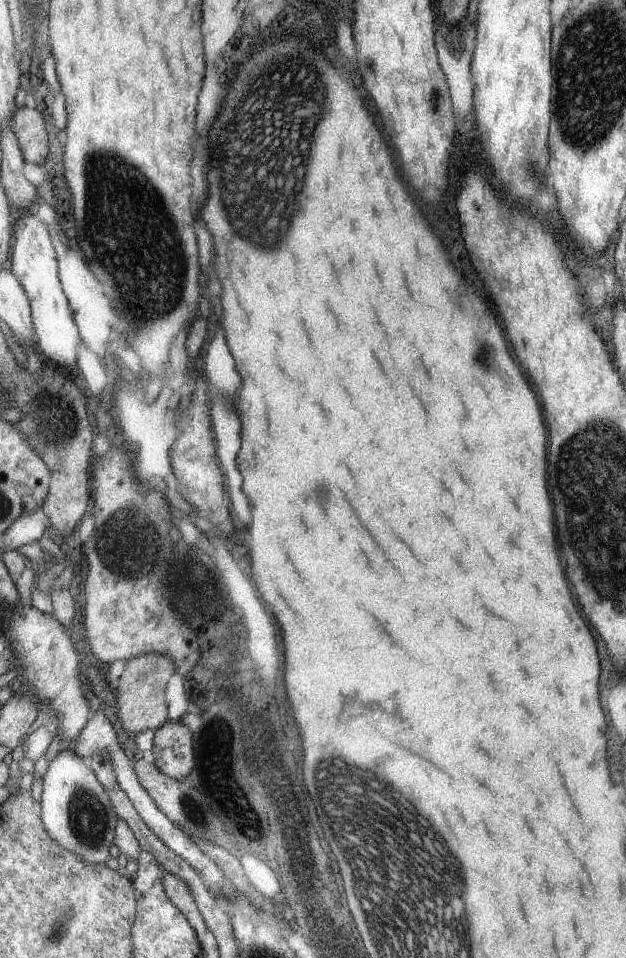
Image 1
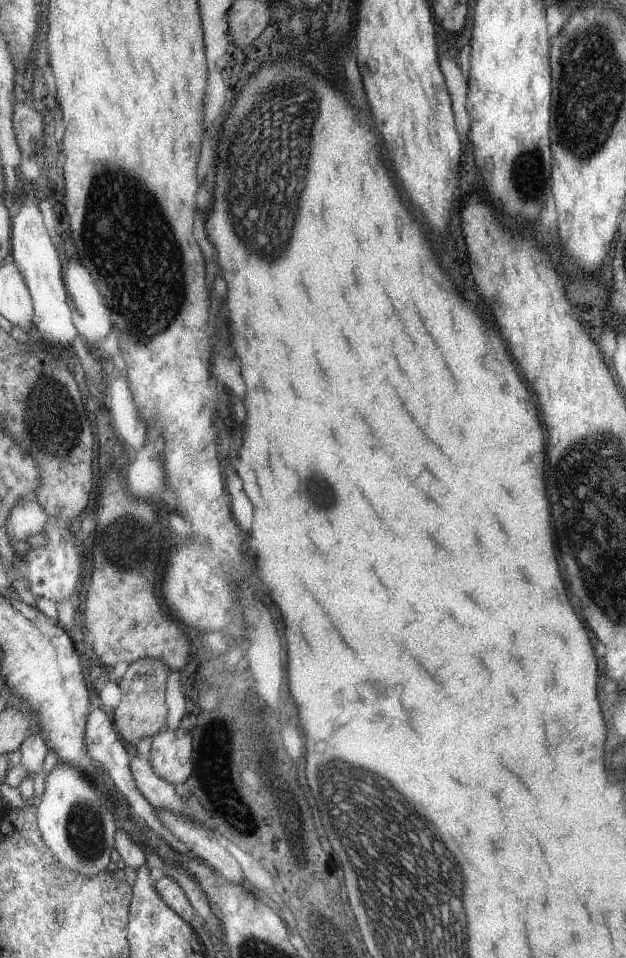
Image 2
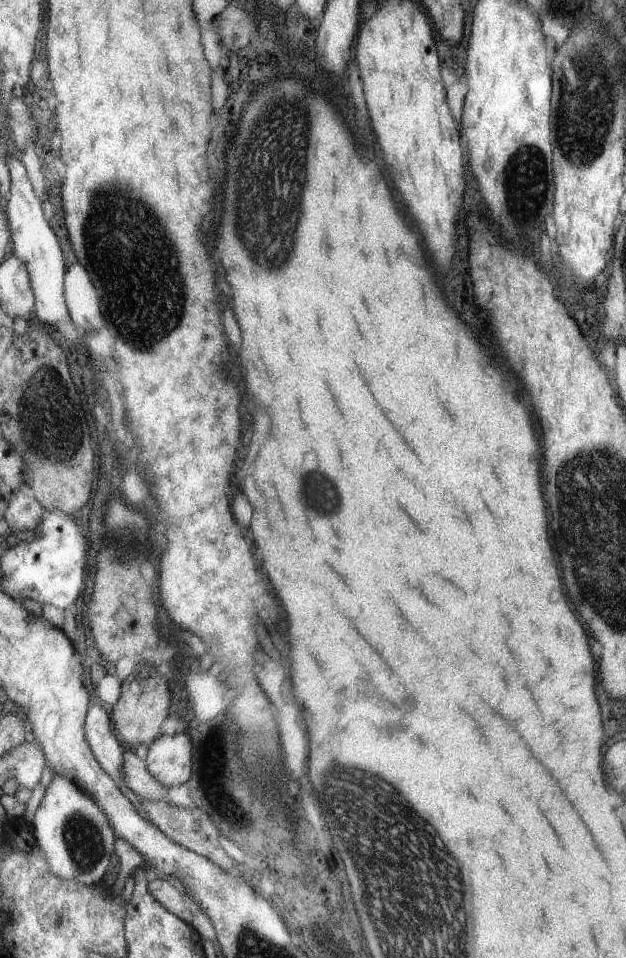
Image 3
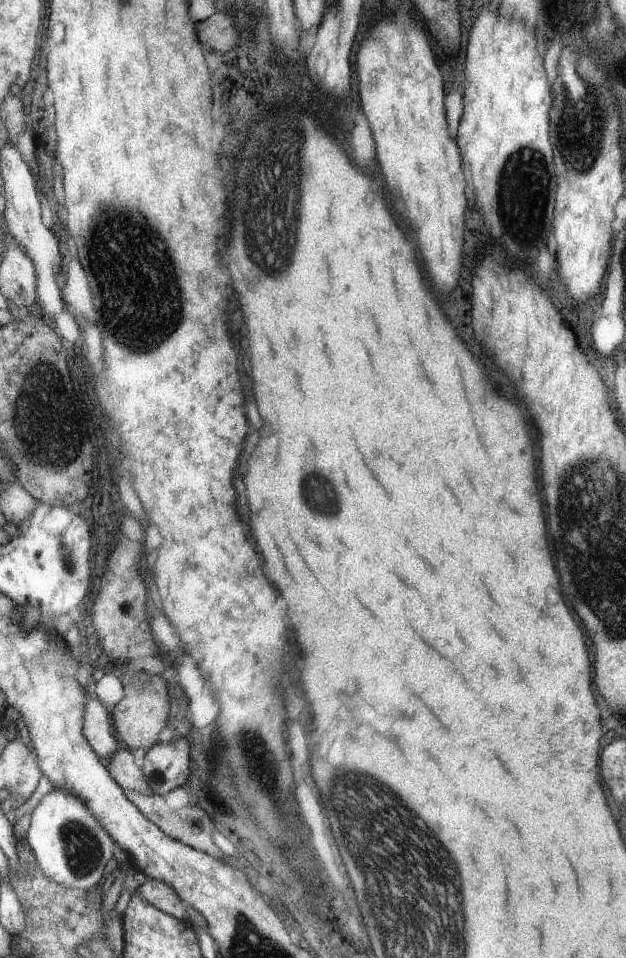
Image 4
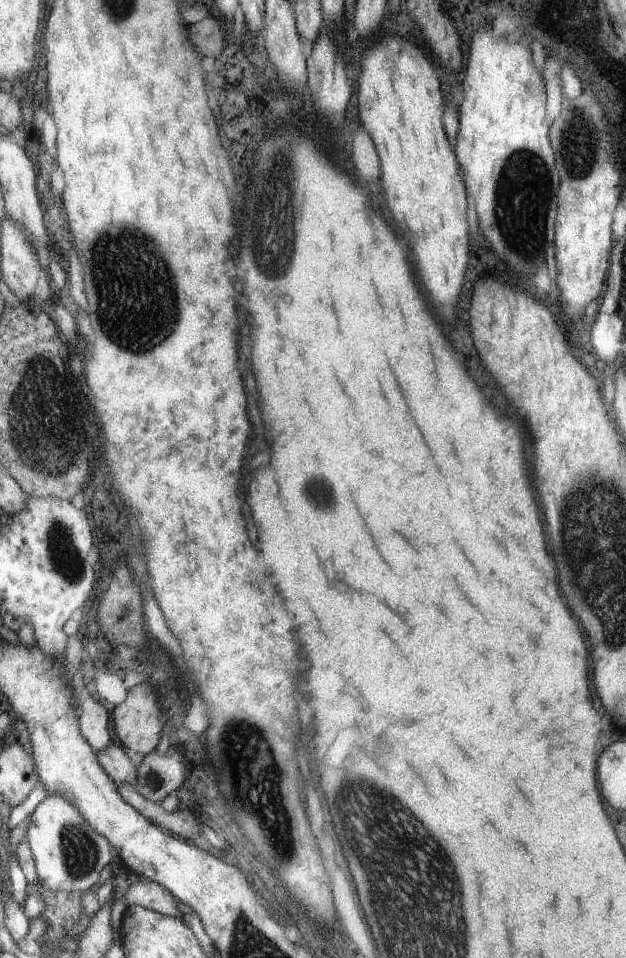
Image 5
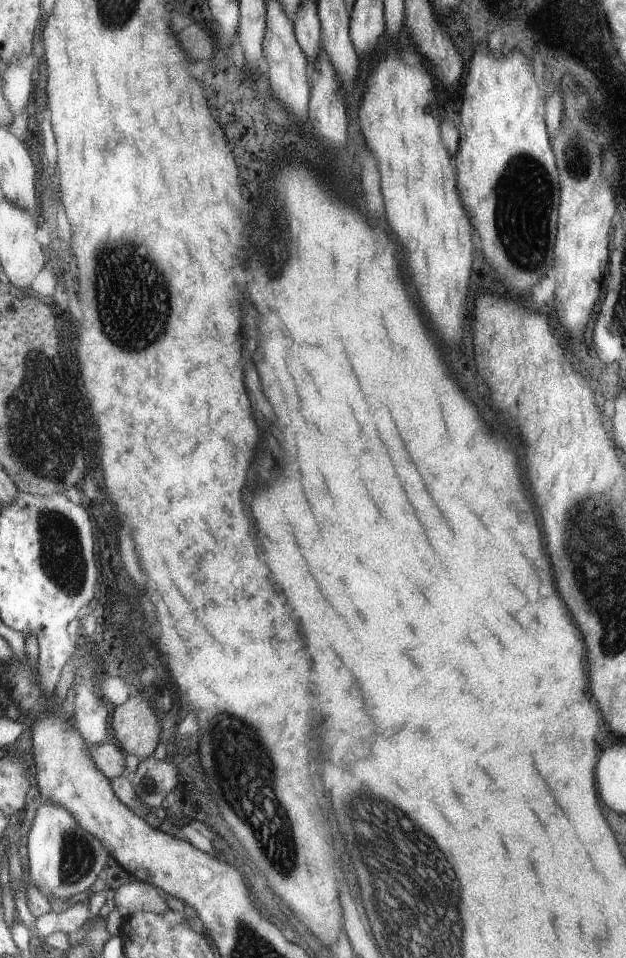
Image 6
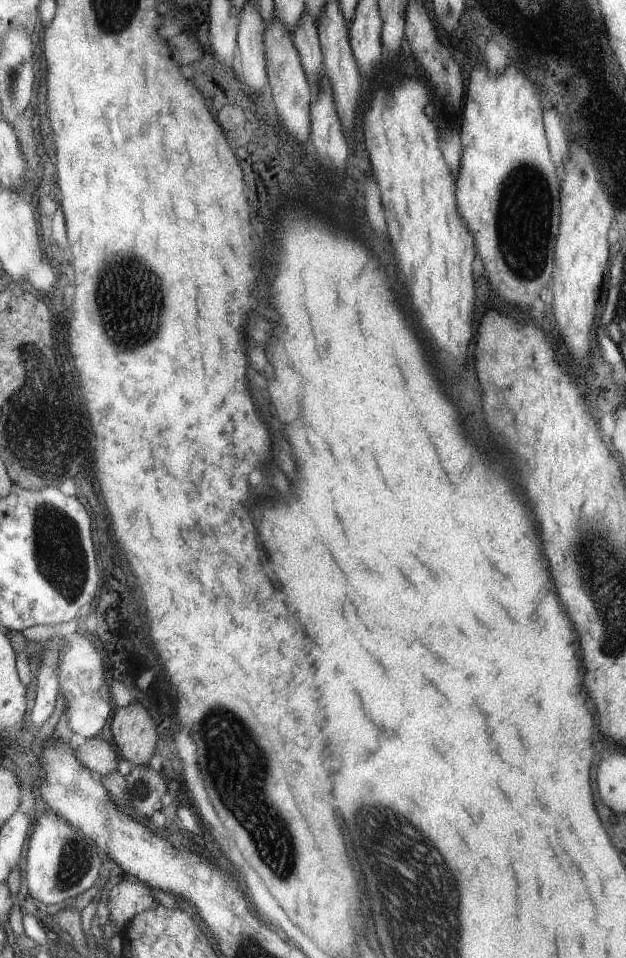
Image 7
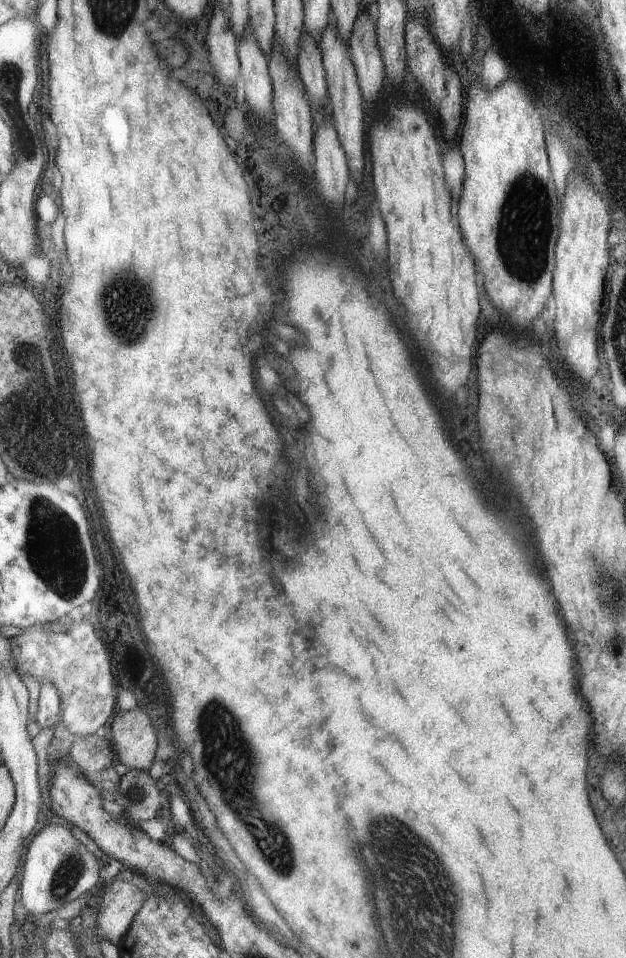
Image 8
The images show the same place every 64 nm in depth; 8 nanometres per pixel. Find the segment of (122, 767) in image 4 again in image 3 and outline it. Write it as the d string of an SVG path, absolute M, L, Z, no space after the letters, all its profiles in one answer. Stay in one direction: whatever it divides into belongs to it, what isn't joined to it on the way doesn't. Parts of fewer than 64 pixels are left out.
M133 751L125 752L125 762L121 774L125 786L140 797L151 800L164 799L170 803L167 798L170 789L163 788L154 781L146 769L144 760L138 758Z

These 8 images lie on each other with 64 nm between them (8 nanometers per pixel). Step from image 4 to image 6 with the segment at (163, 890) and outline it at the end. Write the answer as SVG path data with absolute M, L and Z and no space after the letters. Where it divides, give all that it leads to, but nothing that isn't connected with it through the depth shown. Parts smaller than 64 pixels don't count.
M132 880L116 890L115 905L123 922L136 912L164 913L170 910L160 890L149 883L137 880Z

